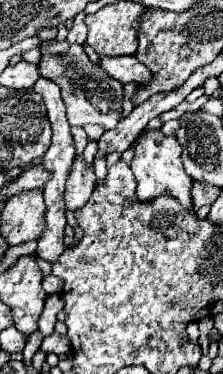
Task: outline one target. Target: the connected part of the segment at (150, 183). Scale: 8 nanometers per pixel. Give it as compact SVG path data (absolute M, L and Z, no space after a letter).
M150 129L140 133L140 137L134 141L134 159L130 163L130 169L138 183L136 195L140 201L150 201L162 193L170 193L184 207L190 207L192 179L186 175L180 155L182 155L182 145L178 145L178 139L174 135L164 135L162 131L150 131Z

